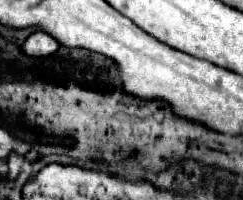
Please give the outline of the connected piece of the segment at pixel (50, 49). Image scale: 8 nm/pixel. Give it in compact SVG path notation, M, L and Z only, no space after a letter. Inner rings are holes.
M34 32L28 36L28 40L20 48L30 58L46 58L46 56L52 56L60 46L46 32Z

